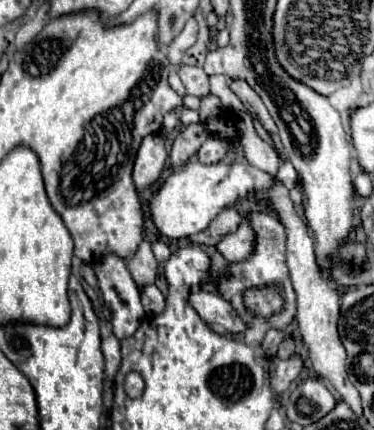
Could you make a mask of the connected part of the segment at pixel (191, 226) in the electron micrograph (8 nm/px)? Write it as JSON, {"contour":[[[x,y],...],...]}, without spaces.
{"contour":[[[191,159],[183,169],[173,171],[153,193],[149,201],[149,213],[153,225],[171,239],[183,239],[207,229],[211,219],[225,207],[233,205],[239,197],[245,197],[249,189],[265,189],[273,185],[273,177],[253,165],[245,163],[215,163],[203,165]]]}

